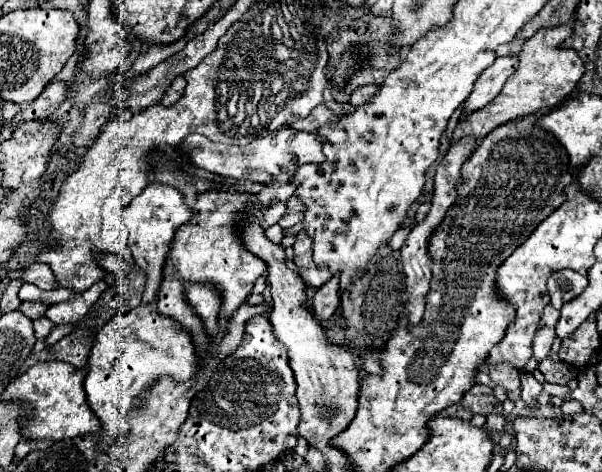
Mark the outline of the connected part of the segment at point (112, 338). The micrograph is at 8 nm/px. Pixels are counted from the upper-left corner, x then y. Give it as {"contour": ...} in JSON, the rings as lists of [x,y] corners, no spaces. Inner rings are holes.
{"contour":[[[155,301],[111,317],[95,335],[85,377],[87,401],[103,425],[103,433],[97,443],[99,449],[107,449],[121,433],[127,431],[127,413],[133,407],[133,399],[149,389],[161,375],[173,375],[177,381],[187,381],[199,367],[201,359],[197,357],[193,339],[189,339],[189,333],[181,323],[161,315]]]}

